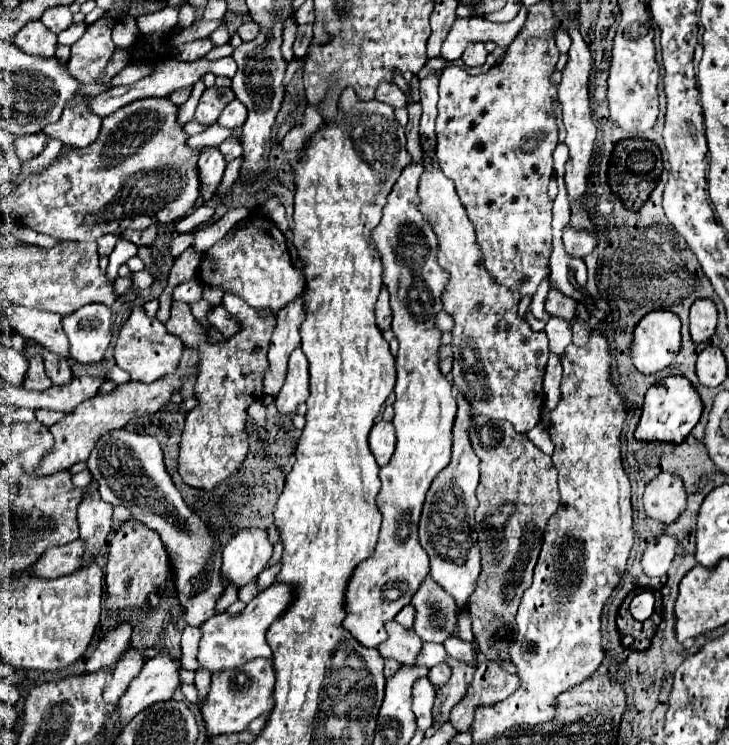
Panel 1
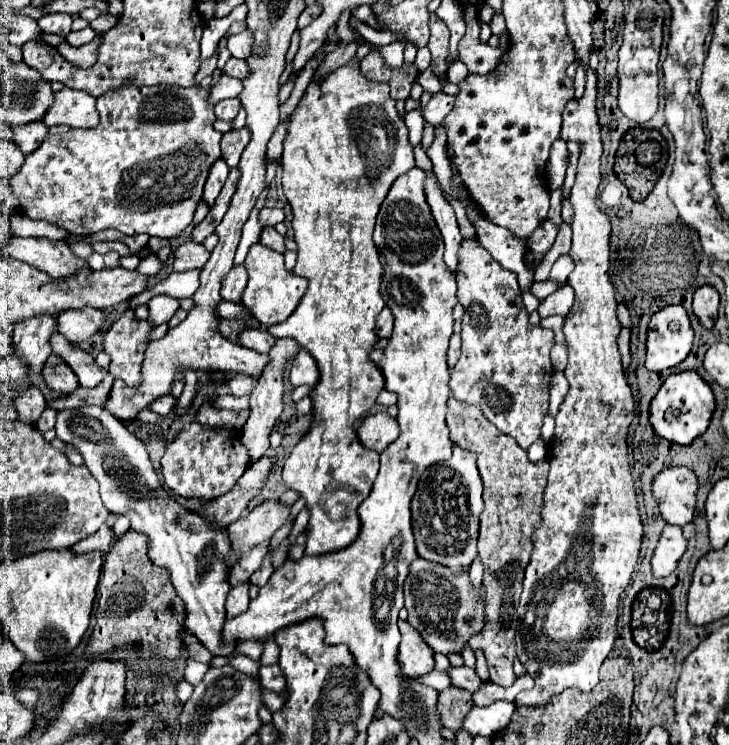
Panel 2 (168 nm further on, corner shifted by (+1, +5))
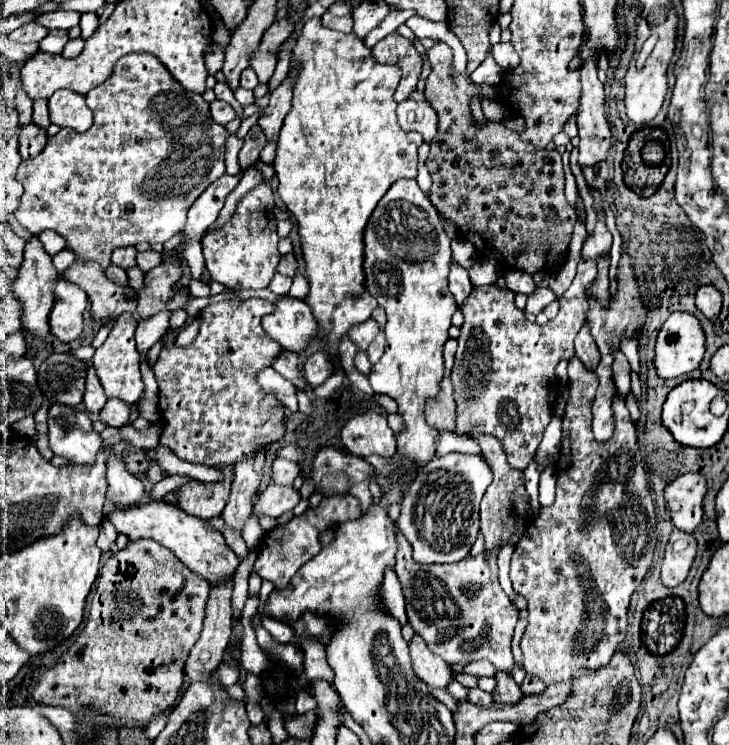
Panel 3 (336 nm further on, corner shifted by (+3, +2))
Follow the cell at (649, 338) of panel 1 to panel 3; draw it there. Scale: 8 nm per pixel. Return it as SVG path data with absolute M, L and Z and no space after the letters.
M672 312L670 318L664 322L662 330L658 332L656 358L654 358L658 376L678 378L682 374L696 370L704 358L704 352L706 352L706 336L704 336L704 330L702 330L698 318L688 312Z

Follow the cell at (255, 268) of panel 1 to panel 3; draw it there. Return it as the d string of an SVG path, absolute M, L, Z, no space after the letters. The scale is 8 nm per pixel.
M292 296L280 298L276 306L278 310L262 320L266 334L280 342L284 350L304 354L310 342L318 338L318 322L310 306Z

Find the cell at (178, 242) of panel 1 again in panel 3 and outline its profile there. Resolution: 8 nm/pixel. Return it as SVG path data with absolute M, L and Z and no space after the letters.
M254 126L248 132L248 136L244 140L244 146L242 146L240 154L238 154L238 162L240 162L240 168L242 168L240 172L246 172L248 164L252 164L254 160L260 158L260 152L262 152L264 144L266 144L266 138L262 136L262 130L258 130L258 126Z

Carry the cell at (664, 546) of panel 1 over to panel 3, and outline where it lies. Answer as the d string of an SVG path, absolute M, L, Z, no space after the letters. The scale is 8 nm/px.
M674 530L666 546L666 556L662 562L662 584L674 588L682 584L696 558L696 538L694 534Z

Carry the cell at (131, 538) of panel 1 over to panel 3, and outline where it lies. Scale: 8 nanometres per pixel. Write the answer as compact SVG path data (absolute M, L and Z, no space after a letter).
M130 542L100 568L86 628L80 630L74 644L56 660L56 664L42 674L32 690L32 700L46 706L60 706L70 712L88 706L90 710L112 716L118 728L150 722L156 714L172 708L178 698L178 690L184 682L182 666L202 632L208 592L210 586L158 542Z

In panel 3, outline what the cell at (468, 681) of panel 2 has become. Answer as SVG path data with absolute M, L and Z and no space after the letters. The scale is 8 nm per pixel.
M472 688L472 690L470 690L470 694L468 694L468 700L470 700L472 704L476 704L476 706L482 706L482 708L490 708L490 706L494 704L492 694L482 692L480 688Z

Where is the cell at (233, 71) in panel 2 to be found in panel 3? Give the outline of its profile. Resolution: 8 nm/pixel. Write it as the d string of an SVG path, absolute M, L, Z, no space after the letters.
M246 68L242 74L240 74L240 86L246 88L246 90L254 90L258 86L258 78L254 74L252 68Z

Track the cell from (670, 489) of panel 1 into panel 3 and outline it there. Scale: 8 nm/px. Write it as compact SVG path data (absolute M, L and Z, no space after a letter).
M684 474L670 482L664 490L664 500L672 522L678 530L694 532L702 522L702 500L706 496L706 478L702 474Z

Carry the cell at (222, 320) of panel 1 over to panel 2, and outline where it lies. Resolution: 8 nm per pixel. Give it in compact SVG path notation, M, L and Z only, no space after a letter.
M242 329L242 333L238 335L238 339L240 339L240 343L244 347L250 347L250 349L254 349L258 353L268 353L270 347L272 347L272 343L276 341L276 337L272 337L264 329Z

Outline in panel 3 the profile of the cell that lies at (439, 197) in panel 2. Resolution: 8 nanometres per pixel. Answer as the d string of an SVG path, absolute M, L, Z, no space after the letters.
M452 264L452 270L450 270L450 292L454 294L458 308L462 308L466 296L472 292L468 272L464 268L460 268L458 264Z

